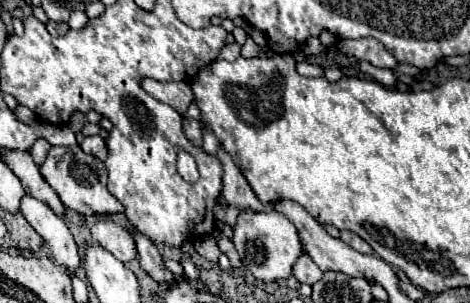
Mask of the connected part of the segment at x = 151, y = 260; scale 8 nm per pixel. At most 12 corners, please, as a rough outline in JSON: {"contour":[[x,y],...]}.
{"contour":[[135,233],[141,269],[159,283],[173,283],[175,275],[163,267],[157,247]]}

